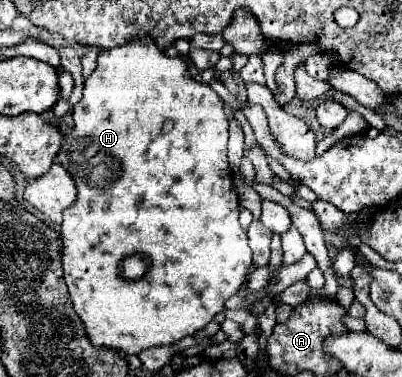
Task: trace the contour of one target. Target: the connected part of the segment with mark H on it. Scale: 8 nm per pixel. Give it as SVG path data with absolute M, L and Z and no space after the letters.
M144 35L144 39L130 39L124 45L98 55L98 67L84 81L82 99L74 105L72 119L74 127L68 135L64 135L64 143L56 155L56 163L60 163L72 175L78 189L76 203L64 211L64 223L60 231L64 243L62 269L74 311L82 319L92 345L108 347L127 355L138 355L151 347L178 343L180 339L204 329L214 319L214 315L224 309L226 299L240 289L246 271L252 267L252 251L246 229L238 223L238 195L226 157L228 119L224 115L222 99L210 89L210 85L194 81L184 61L164 55L164 51L156 47L148 35Z

